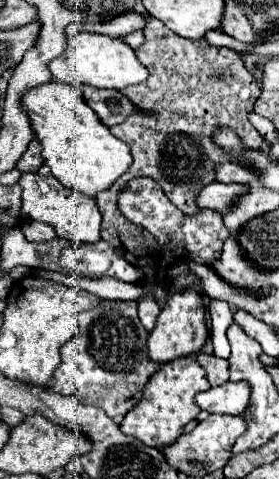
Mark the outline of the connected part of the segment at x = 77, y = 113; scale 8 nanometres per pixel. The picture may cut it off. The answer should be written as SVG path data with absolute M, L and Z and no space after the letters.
M50 81L42 87L34 87L22 99L22 107L30 115L32 131L42 145L44 163L48 163L52 175L66 187L72 187L88 197L110 189L114 181L132 167L132 153L126 143L116 139L110 129L98 119L98 115L84 103L80 89Z

